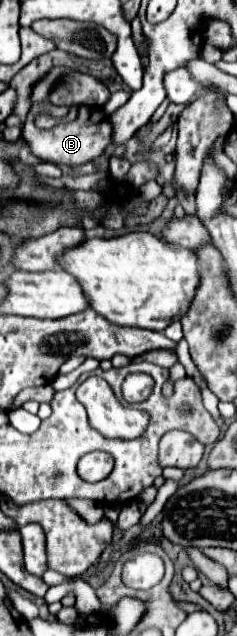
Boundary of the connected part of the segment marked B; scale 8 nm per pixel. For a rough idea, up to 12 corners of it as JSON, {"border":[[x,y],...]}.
{"border":[[47,99],[29,109],[23,139],[39,161],[77,167],[113,143],[103,107],[79,105],[73,123],[47,131],[35,117],[63,117]]}

